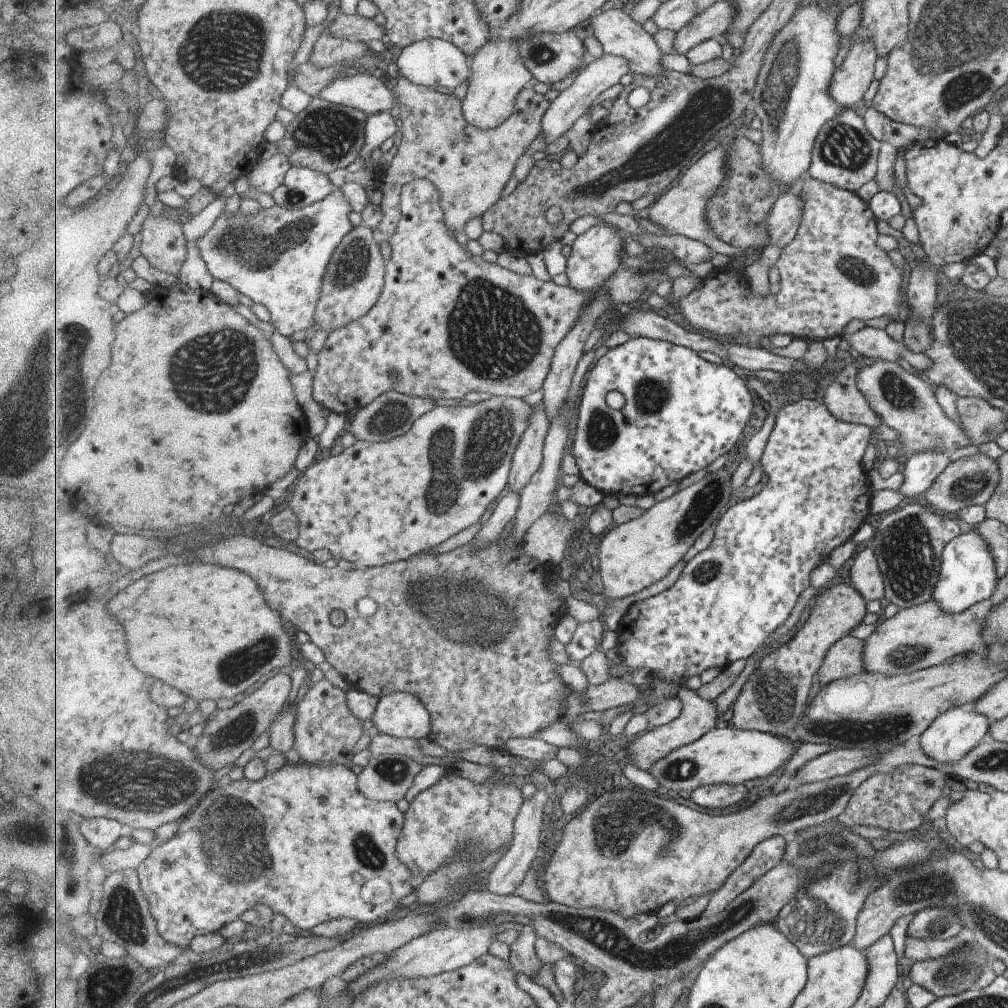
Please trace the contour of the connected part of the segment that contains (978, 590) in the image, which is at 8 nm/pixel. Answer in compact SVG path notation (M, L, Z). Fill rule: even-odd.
M970 530L950 540L944 548L938 582L932 594L932 600L938 602L942 612L946 614L958 614L973 607L977 602L990 600L998 582L1002 576L996 572L994 556L986 544L984 538L976 534L976 530Z

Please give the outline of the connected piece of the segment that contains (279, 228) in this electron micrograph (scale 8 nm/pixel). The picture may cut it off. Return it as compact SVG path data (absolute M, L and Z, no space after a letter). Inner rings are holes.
M336 188L329 198L306 209L276 203L272 208L261 208L257 215L248 218L248 222L245 222L240 210L234 216L222 214L198 242L215 278L229 282L238 292L266 307L271 314L270 322L273 326L281 335L291 337L318 324L318 309L322 298L320 291L326 284L324 280L328 276L330 260L344 238L356 228L350 220L351 212L354 212L352 206L344 198L341 188Z

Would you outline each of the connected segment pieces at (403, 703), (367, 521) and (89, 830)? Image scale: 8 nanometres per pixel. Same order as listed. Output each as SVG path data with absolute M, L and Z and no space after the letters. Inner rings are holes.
M396 691L381 698L374 728L398 738L429 738L433 716L428 704L412 691Z
M496 395L485 397L483 401L474 404L474 406L466 403L457 406L438 406L432 412L417 419L408 434L394 438L390 442L358 440L336 456L330 456L326 453L322 458L318 457L308 470L300 475L295 494L290 502L290 506L300 518L300 538L298 538L297 544L312 553L330 550L335 560L348 560L359 567L396 564L396 562L410 560L418 554L426 554L426 552L431 552L434 548L442 546L452 536L456 536L456 534L464 532L466 528L474 526L476 522L480 522L484 518L484 514L490 510L490 506L496 500L500 500L502 492L509 489L514 458L517 456L517 450L521 446L526 430L529 430L530 424L532 424L532 414L534 414L534 405L528 404L524 398Z
M94 817L84 820L82 830L87 841L98 848L102 854L112 850L120 838L122 824L118 820L106 817Z

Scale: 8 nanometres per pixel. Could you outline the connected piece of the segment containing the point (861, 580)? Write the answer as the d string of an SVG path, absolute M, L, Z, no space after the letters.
M870 545L860 547L856 552L854 564L850 568L850 580L866 600L882 600L884 597L884 585L882 573L878 567L876 552Z

